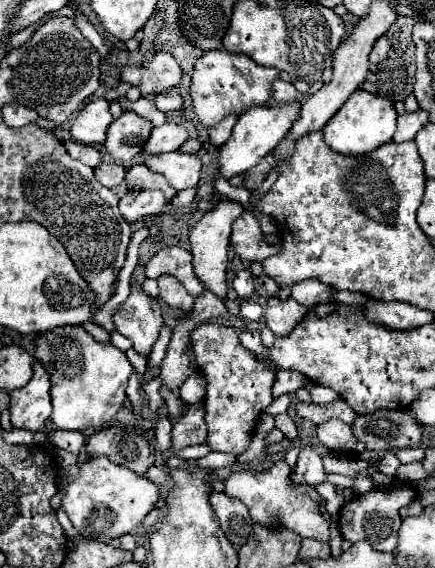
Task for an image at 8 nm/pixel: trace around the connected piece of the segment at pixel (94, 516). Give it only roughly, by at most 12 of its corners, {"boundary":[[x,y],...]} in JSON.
{"boundary":[[108,457],[78,465],[62,507],[100,543],[132,533],[160,491]]}

